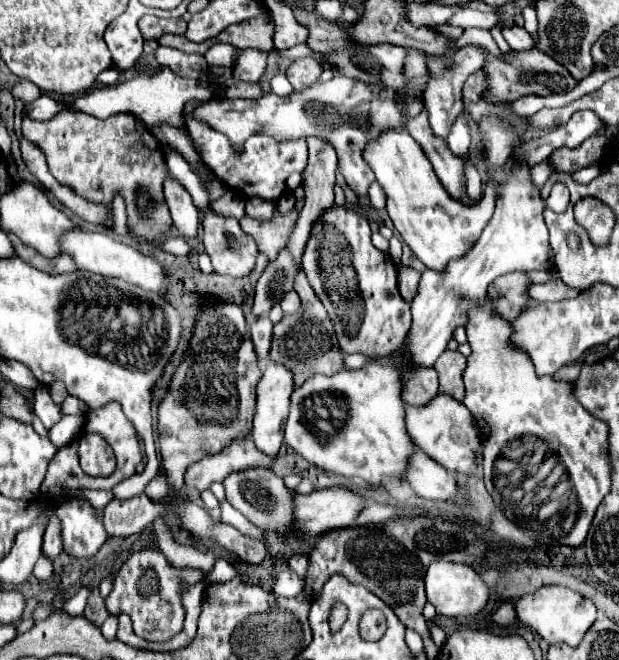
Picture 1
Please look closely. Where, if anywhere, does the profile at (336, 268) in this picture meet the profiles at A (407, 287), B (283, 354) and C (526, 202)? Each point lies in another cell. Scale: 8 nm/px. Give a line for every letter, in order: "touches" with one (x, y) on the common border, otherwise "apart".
A: touches (400, 291)
B: touches (324, 308)
C: touches (410, 312)

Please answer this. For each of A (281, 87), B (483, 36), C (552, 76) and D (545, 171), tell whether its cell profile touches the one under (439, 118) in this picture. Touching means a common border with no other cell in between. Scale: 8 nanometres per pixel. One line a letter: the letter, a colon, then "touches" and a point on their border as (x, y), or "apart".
A: apart
B: touches (472, 43)
C: touches (484, 59)
D: apart

